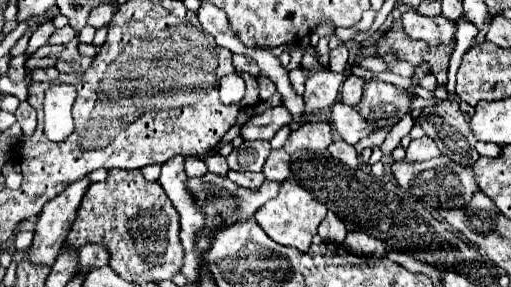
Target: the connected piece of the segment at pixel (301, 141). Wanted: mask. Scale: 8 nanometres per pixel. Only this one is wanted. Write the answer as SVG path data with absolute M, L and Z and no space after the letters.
M313 118L311 124L303 124L297 132L291 132L287 142L285 142L285 152L293 154L301 148L311 148L311 150L327 150L329 144L333 142L333 128L331 122L325 118Z

